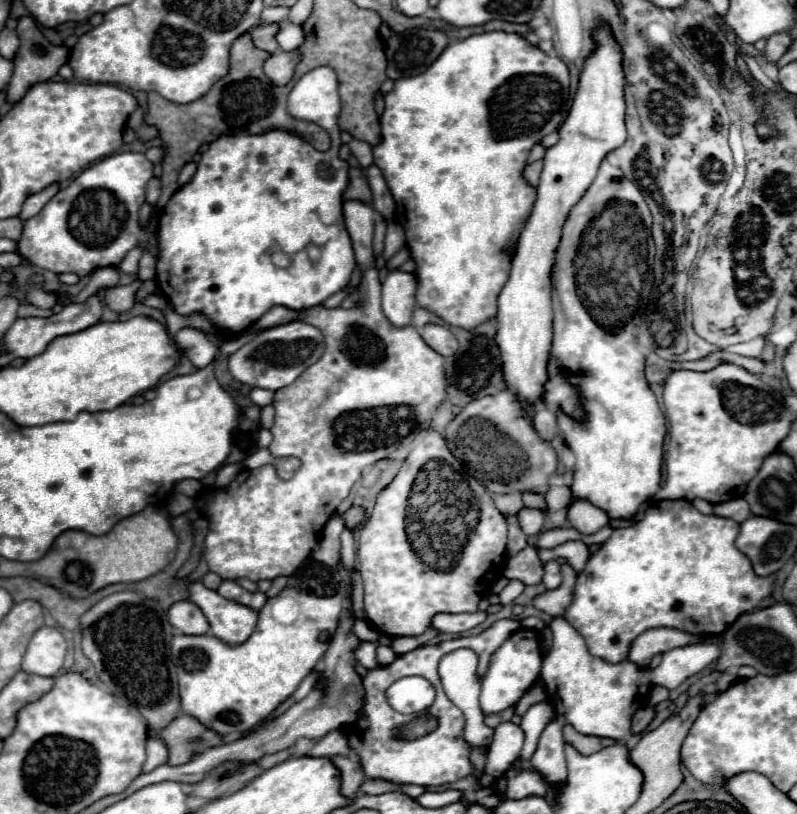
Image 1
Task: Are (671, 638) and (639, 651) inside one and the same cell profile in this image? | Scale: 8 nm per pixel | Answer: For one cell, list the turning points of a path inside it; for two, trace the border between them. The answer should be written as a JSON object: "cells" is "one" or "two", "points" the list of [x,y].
{"cells":"one","points":[[669,635]]}

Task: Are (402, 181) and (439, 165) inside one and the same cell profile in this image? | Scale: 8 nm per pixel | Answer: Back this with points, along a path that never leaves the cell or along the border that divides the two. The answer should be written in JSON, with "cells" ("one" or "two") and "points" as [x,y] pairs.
{"cells":"one","points":[[421,175]]}

